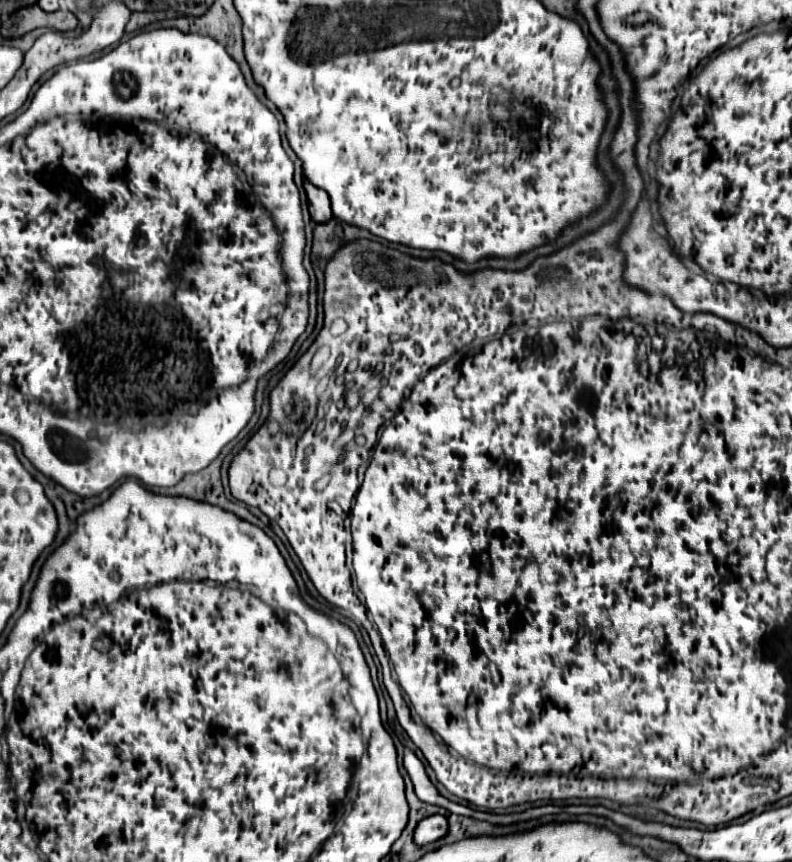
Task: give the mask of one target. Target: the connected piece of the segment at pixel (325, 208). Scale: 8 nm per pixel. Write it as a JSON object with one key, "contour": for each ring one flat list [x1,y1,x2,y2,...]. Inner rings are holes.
{"contour":[[304,180,304,190,306,190,306,196,308,196,308,210,310,210,312,220,316,224,330,220,332,210,330,210,328,194,322,188,316,188,314,184,310,184,308,180]]}

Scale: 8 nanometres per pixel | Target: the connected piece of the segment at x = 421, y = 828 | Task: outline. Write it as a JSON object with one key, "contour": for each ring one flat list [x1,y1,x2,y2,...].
{"contour":[[430,816,418,824,418,828,414,832,414,842,424,846,428,842,442,838,446,832,448,832,448,820,444,816]]}

